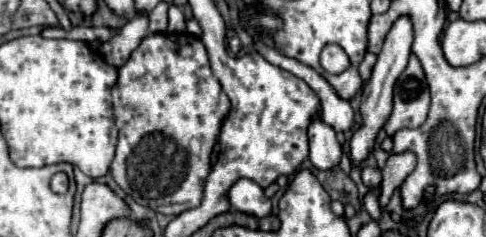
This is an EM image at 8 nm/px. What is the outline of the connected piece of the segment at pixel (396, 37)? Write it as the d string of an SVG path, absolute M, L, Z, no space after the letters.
M400 16L400 18L392 24L392 28L390 28L390 32L388 32L388 36L386 36L386 40L384 40L384 46L382 46L382 50L380 50L380 54L378 54L378 62L376 62L376 66L374 66L372 78L364 84L364 90L362 90L362 108L360 108L360 112L362 112L364 124L362 124L360 130L354 132L354 136L352 136L352 140L350 140L350 156L352 156L352 162L354 162L354 164L360 164L360 162L370 154L378 130L384 126L388 114L392 112L392 88L394 88L396 78L404 72L404 66L408 64L412 38L414 38L414 32L412 32L410 16Z

